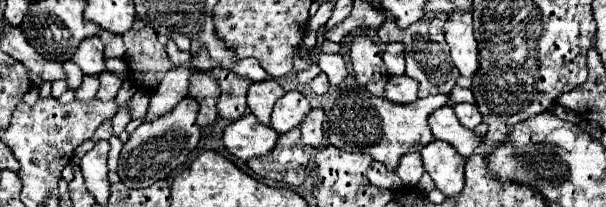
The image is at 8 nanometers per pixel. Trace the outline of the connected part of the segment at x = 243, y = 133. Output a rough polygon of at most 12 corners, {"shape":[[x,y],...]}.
{"shape":[[254,114],[228,124],[226,150],[240,160],[270,152],[278,140]]}

